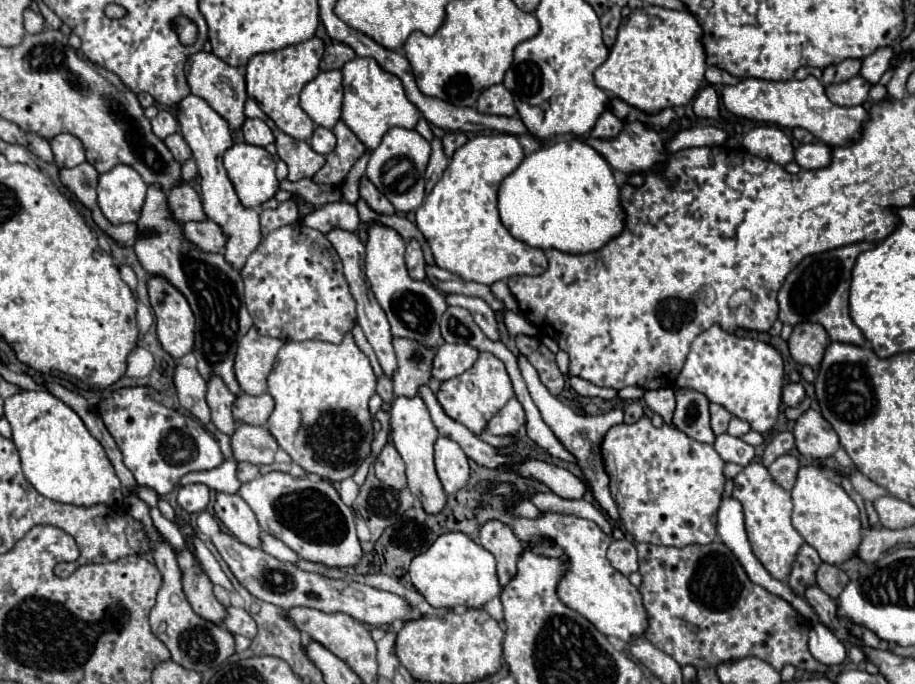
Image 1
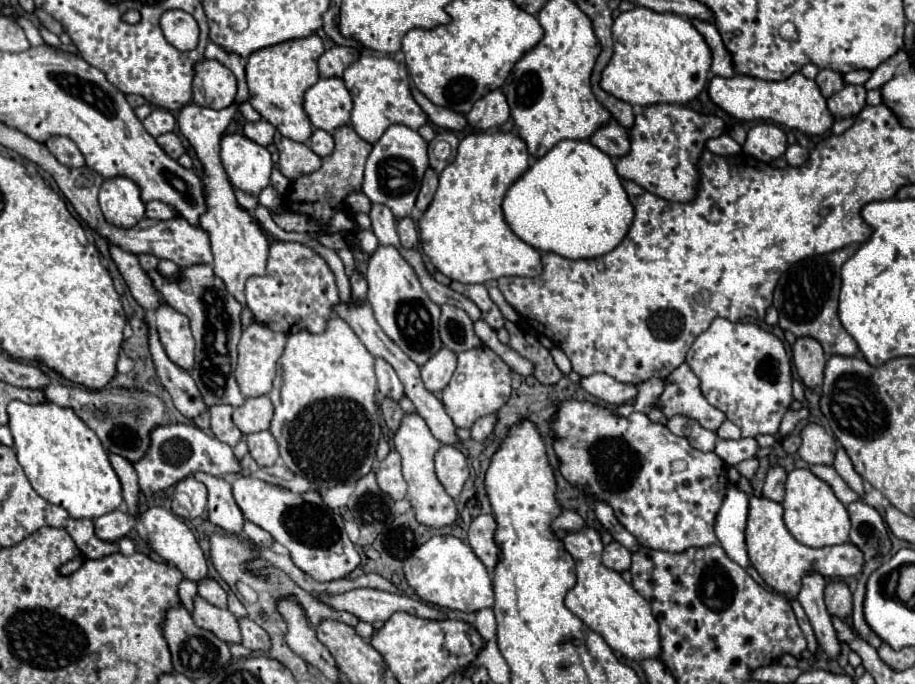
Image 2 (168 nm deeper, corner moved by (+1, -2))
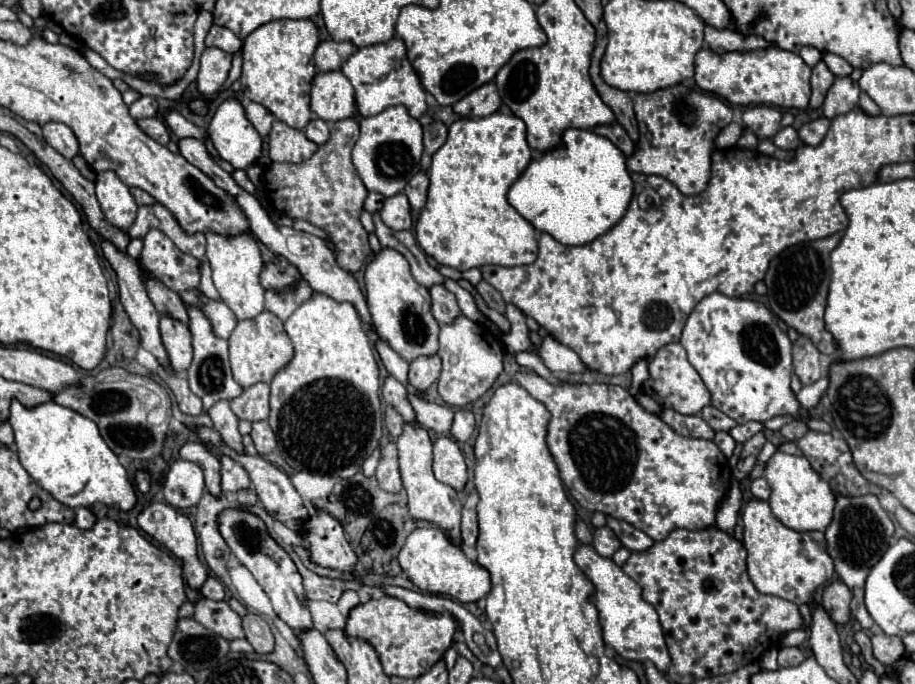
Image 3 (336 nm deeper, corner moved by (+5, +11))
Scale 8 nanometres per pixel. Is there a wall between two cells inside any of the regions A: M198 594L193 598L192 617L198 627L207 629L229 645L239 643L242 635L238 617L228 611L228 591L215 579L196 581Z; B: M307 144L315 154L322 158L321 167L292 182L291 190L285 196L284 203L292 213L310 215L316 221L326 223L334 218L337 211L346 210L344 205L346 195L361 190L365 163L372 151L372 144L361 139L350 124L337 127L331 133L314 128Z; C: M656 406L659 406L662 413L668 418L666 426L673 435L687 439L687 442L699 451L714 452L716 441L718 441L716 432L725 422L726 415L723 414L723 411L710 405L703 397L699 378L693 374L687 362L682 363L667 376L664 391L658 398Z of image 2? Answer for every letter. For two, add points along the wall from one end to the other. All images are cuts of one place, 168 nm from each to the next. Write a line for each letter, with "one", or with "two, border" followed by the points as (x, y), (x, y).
A: two, border (198, 594), (216, 606), (227, 608)
B: two, border (331, 133), (333, 149), (327, 156), (321, 157)
C: two, border (668, 418), (675, 413), (684, 414), (694, 418), (701, 425), (715, 432)

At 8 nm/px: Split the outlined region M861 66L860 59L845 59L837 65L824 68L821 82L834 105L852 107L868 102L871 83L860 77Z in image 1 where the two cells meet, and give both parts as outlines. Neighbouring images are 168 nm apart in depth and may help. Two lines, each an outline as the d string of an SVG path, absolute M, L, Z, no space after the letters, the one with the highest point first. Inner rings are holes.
M845 59L837 65L830 65L823 70L821 82L823 85L837 85L841 82L849 81L851 77L859 74L862 66L860 59Z
M860 74L856 75L856 77L851 77L849 81L825 86L828 99L834 105L844 107L863 105L864 102L868 102L869 89L871 89L871 83L860 77Z

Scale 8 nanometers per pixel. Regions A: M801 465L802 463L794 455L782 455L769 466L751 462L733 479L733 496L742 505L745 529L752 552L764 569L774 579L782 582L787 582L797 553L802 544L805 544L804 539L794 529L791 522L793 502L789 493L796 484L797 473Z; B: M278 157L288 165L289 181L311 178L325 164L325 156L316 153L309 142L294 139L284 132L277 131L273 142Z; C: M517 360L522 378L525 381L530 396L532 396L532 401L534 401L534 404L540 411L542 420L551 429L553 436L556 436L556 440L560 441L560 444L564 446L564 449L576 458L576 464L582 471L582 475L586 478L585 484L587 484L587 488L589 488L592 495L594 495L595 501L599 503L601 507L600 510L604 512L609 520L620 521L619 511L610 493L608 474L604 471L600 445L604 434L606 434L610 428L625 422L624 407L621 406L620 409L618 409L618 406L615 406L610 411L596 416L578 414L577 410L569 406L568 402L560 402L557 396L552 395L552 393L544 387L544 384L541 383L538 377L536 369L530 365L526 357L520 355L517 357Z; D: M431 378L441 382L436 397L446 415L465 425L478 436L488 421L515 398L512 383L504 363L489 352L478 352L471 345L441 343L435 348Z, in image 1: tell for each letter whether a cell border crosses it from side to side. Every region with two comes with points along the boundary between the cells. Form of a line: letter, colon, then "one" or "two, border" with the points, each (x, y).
A: two, border (767, 466), (766, 468), (771, 478), (788, 492)
B: one
C: one
D: two, border (479, 352), (469, 368), (441, 382)

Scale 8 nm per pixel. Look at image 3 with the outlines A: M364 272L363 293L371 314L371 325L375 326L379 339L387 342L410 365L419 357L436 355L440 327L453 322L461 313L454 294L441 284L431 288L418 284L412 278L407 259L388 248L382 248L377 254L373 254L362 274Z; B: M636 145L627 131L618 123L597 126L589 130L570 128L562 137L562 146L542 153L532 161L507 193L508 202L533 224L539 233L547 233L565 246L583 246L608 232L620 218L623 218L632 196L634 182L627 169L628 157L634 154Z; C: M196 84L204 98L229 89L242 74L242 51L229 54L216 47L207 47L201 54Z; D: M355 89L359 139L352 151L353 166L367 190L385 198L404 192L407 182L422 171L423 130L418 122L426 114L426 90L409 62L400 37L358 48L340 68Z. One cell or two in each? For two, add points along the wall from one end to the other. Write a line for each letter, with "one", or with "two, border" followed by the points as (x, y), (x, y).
A: two, border (428, 288), (431, 313), (440, 326)
B: two, border (591, 131), (609, 139), (627, 157)
C: two, border (232, 55), (231, 67), (223, 83), (223, 88)
D: two, border (357, 116), (375, 114), (388, 106), (402, 104), (406, 107), (409, 114), (417, 119)

